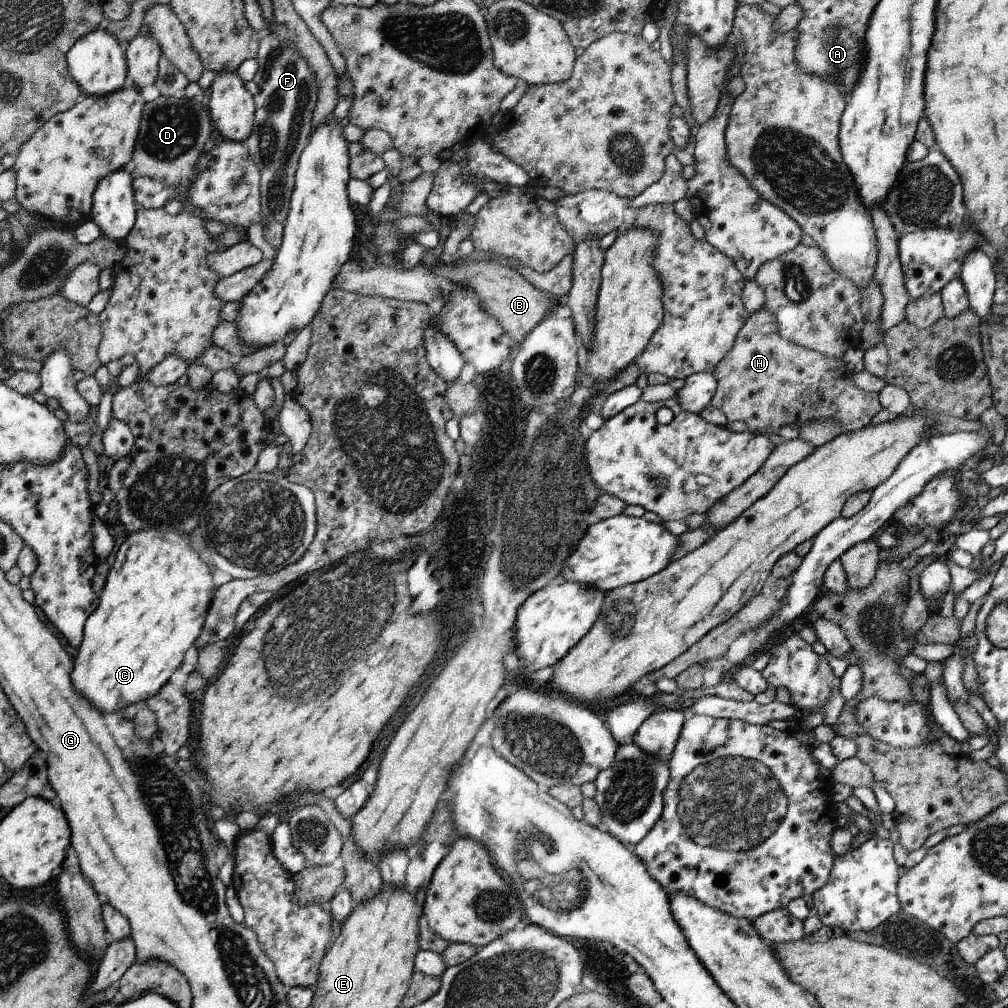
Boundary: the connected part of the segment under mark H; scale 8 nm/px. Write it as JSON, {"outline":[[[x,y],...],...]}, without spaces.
{"outline":[[[767,309],[749,314],[748,321],[738,332],[732,350],[716,366],[713,374],[717,381],[717,390],[711,406],[723,412],[728,423],[746,422],[748,431],[755,434],[777,434],[784,425],[790,424],[799,428],[806,422],[816,420],[835,422],[840,433],[847,433],[867,427],[883,409],[878,393],[857,389],[856,384],[850,380],[855,373],[842,359],[826,356],[781,337],[774,314]]]}

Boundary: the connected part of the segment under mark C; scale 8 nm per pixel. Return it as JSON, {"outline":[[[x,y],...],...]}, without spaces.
{"outline":[[[158,527],[150,528],[149,530],[138,530],[138,532],[130,533],[126,540],[118,548],[116,556],[114,556],[114,564],[108,572],[105,585],[101,590],[101,604],[98,605],[96,612],[88,618],[88,623],[85,625],[84,640],[78,648],[78,653],[74,657],[73,668],[73,688],[77,694],[85,698],[97,711],[101,713],[117,713],[118,711],[125,710],[130,704],[137,703],[141,706],[142,702],[158,693],[161,688],[169,682],[169,678],[181,668],[182,658],[186,654],[186,650],[190,650],[190,646],[197,642],[196,638],[201,636],[202,629],[204,628],[204,618],[209,612],[208,606],[213,602],[214,584],[212,584],[212,574],[210,568],[200,560],[199,552],[194,552],[190,542],[188,544],[190,534],[182,532],[182,530],[175,529],[169,532],[158,532]]]}

